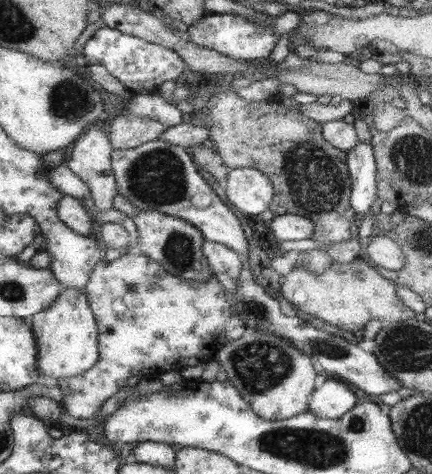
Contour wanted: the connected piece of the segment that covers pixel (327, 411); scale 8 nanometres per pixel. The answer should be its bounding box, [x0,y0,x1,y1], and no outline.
[309,378,359,418]

